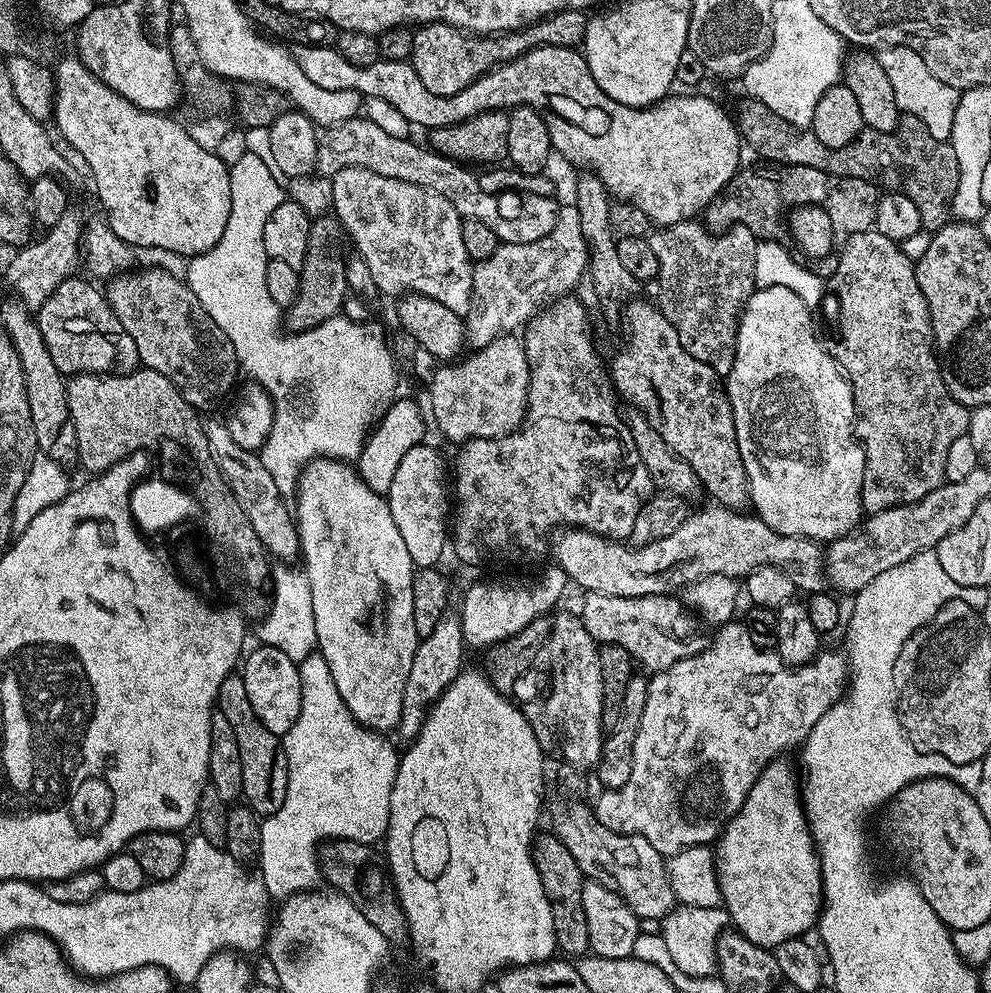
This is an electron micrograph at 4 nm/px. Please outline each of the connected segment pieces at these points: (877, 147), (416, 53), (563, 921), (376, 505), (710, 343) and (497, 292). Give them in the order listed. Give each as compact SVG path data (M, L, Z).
M751 98L734 108L736 128L740 139L761 156L761 161L773 164L797 164L814 166L829 176L849 176L868 180L873 186L889 192L901 192L918 206L920 223L929 233L936 233L952 216L954 194L958 190L960 171L958 158L951 143L934 138L921 120L904 118L900 127L892 132L865 130L841 148L827 148L808 128L799 128L782 118L774 110L762 106L762 102Z
M579 8L556 12L553 16L529 23L517 31L499 34L473 34L449 24L433 22L413 31L410 63L422 86L426 86L430 94L449 96L458 94L458 90L466 90L466 86L470 86L470 82L474 82L482 74L506 62L514 62L531 48L558 46L579 49L584 43L587 25L588 16Z
M554 834L537 835L533 839L531 849L532 861L538 870L538 878L542 882L546 902L550 902L557 949L565 957L579 958L589 951L586 910L582 910L582 890L586 883L584 871L580 869L578 862L574 862L574 854L570 854L570 850L566 850L566 846Z
M317 458L304 465L294 496L294 531L314 598L314 630L319 655L326 658L334 686L338 686L338 694L342 694L342 702L346 702L346 710L350 710L357 724L388 734L399 725L406 678L410 678L410 666L414 666L416 647L422 639L414 626L414 565L406 542L402 542L394 526L387 499L370 490L359 471L348 464L351 463L340 458Z
M695 219L665 224L655 231L647 239L658 258L660 312L670 318L687 352L727 378L734 366L740 313L758 287L754 274L758 237L741 228L712 232Z
M575 203L561 207L556 213L554 230L546 234L546 238L538 238L538 242L525 244L497 243L494 254L488 260L479 261L472 270L472 307L466 313L466 340L473 349L485 348L491 340L499 336L515 333L523 329L528 321L549 302L567 296L572 287L584 280L589 271L590 257L588 243L582 234L582 222Z

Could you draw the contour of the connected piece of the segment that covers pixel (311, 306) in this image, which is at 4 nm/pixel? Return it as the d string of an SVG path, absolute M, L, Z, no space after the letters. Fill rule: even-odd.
M335 215L315 217L310 226L310 238L306 246L306 258L303 268L299 269L300 293L298 298L286 310L286 328L289 333L305 332L317 328L322 322L341 315L344 296L349 295L344 261L346 252L340 249L342 225Z

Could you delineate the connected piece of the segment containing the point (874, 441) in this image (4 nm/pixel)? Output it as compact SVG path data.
M874 230L866 232L853 232L847 237L844 249L835 257L836 269L832 276L826 280L826 295L822 301L822 313L826 319L832 323L832 328L836 331L836 345L831 345L830 351L836 358L836 363L840 365L840 371L848 377L848 385L852 387L854 394L854 406L856 407L856 419L854 421L854 431L857 440L860 441L864 450L864 481L862 482L862 502L865 513L881 512L887 508L893 508L899 504L913 504L926 494L930 494L934 489L945 483L944 471L946 470L946 454L950 446L959 436L965 435L968 431L969 409L952 397L946 382L940 373L940 362L932 343L932 323L930 322L930 310L926 306L926 298L916 281L916 265L913 257L908 257L903 252L901 245L895 240L886 238L886 234L878 234Z

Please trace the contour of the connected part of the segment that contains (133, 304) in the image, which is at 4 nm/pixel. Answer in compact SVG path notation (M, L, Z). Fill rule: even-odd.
M160 268L136 271L113 276L107 281L106 295L112 313L126 326L126 334L134 338L140 364L174 382L186 402L197 410L212 408L225 399L224 404L237 387L236 375L242 372L230 338L214 326L194 290L181 277L179 280Z

